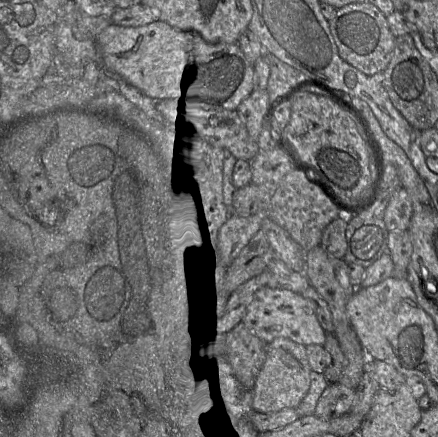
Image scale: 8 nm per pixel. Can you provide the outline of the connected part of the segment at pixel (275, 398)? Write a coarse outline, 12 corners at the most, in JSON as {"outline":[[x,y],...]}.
{"outline":[[266,344],[252,410],[297,408],[309,390],[305,346]]}

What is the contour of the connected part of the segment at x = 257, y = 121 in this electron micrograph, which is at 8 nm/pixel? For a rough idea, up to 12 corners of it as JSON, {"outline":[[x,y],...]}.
{"outline":[[254,89],[237,108],[255,141],[265,128],[268,91]]}

